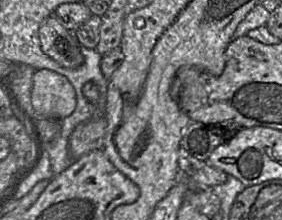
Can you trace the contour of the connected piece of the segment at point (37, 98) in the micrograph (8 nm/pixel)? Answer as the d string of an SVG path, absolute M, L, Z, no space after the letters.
M37 69L33 75L31 103L38 116L63 119L75 110L76 91L65 76L50 69Z

